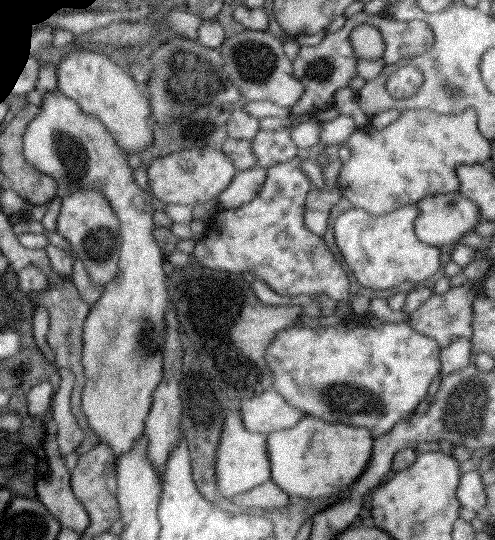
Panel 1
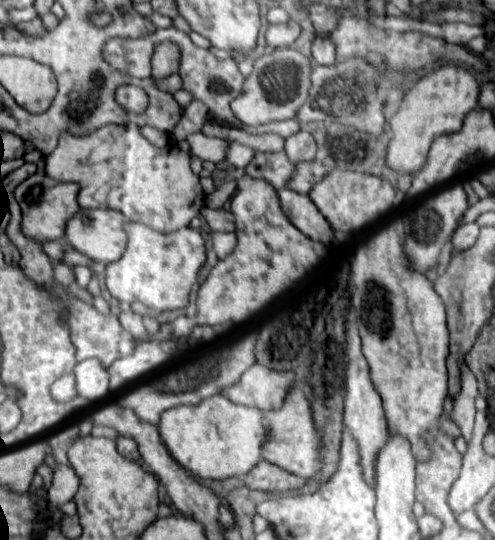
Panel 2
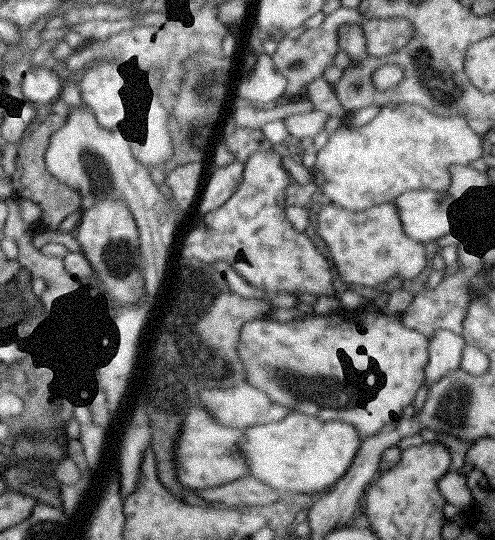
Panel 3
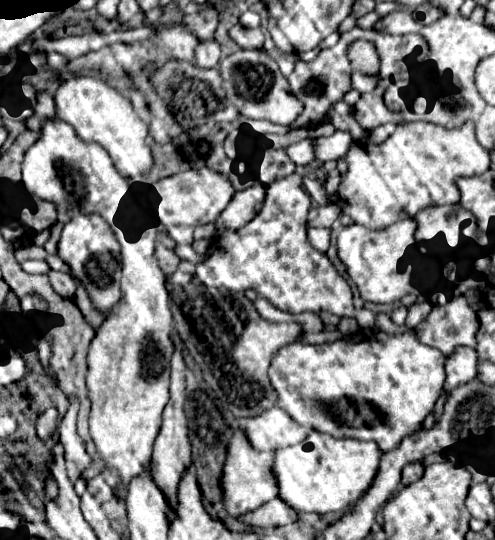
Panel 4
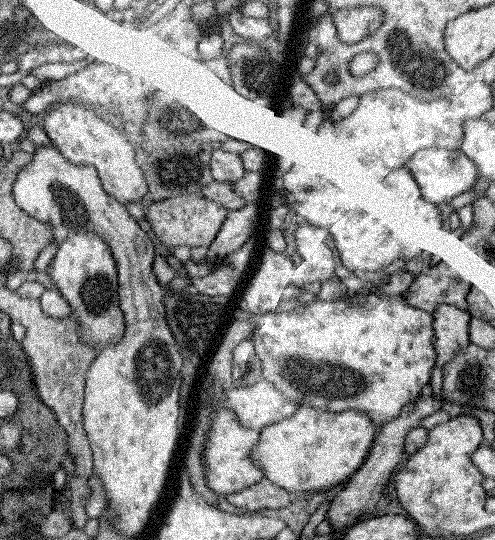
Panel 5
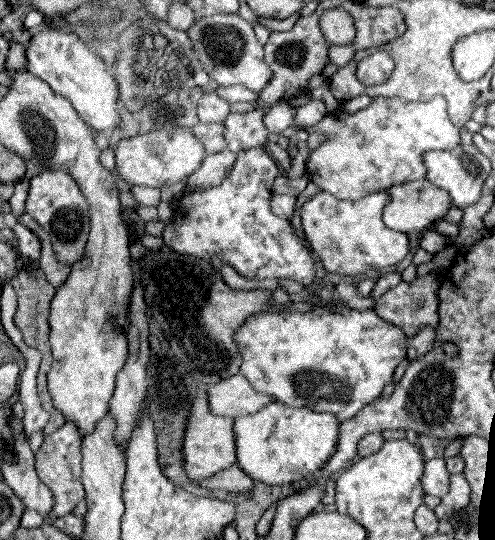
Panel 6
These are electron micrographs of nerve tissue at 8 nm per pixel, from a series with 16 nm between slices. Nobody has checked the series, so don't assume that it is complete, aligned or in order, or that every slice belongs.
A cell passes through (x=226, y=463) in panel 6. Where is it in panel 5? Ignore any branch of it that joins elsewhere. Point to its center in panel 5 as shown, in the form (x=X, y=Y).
(x=227, y=460)

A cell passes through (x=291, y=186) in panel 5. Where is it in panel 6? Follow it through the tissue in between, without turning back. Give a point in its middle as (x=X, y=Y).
(x=365, y=152)

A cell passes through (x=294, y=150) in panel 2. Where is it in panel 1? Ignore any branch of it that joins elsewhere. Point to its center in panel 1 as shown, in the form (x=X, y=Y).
(x=241, y=126)

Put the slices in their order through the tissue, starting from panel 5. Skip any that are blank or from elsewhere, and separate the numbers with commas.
5, 3, 2, 4, 1, 6

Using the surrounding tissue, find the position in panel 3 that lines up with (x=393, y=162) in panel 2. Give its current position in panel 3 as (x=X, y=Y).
(x=165, y=152)

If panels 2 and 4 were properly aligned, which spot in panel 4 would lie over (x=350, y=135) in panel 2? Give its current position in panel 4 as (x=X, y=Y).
(x=188, y=137)

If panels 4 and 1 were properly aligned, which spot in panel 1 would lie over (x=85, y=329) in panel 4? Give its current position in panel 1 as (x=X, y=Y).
(x=81, y=306)

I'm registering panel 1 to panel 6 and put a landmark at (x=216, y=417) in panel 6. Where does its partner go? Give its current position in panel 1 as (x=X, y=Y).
(x=251, y=433)

